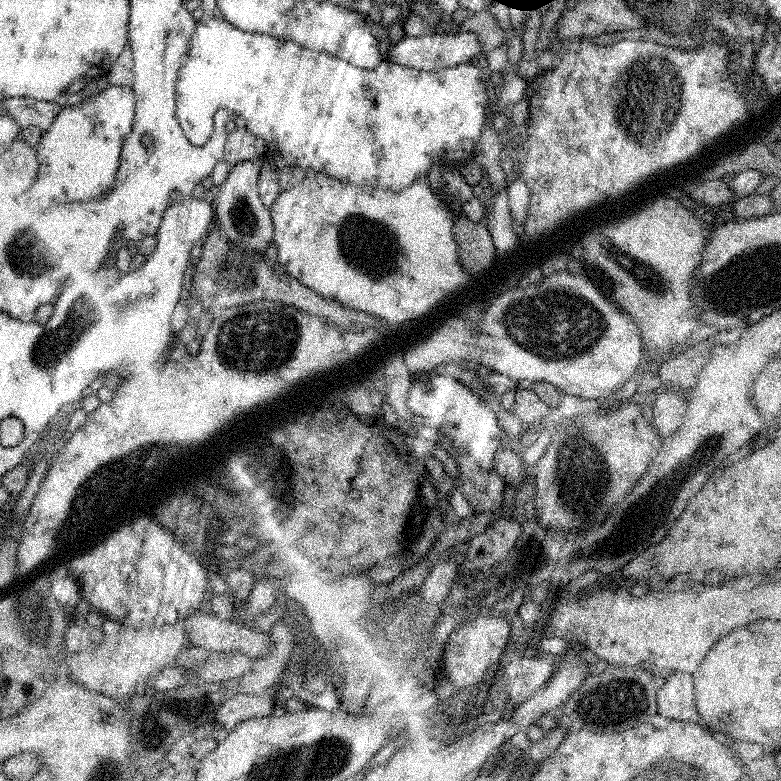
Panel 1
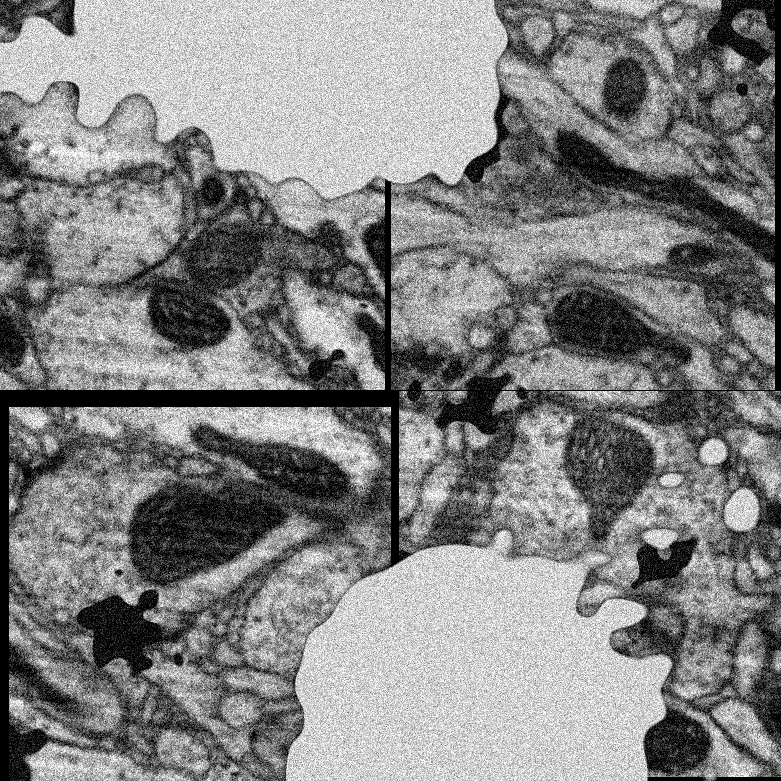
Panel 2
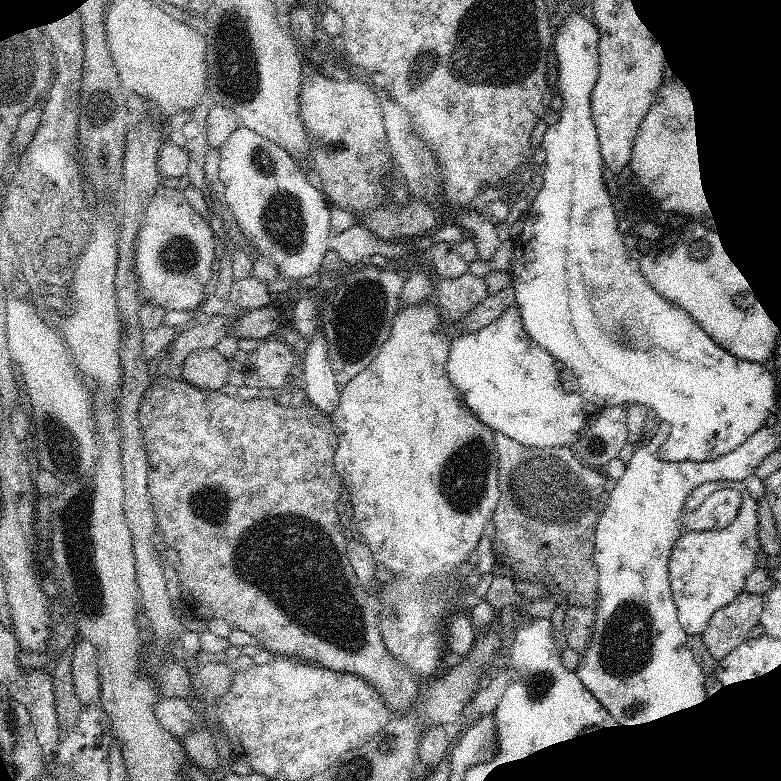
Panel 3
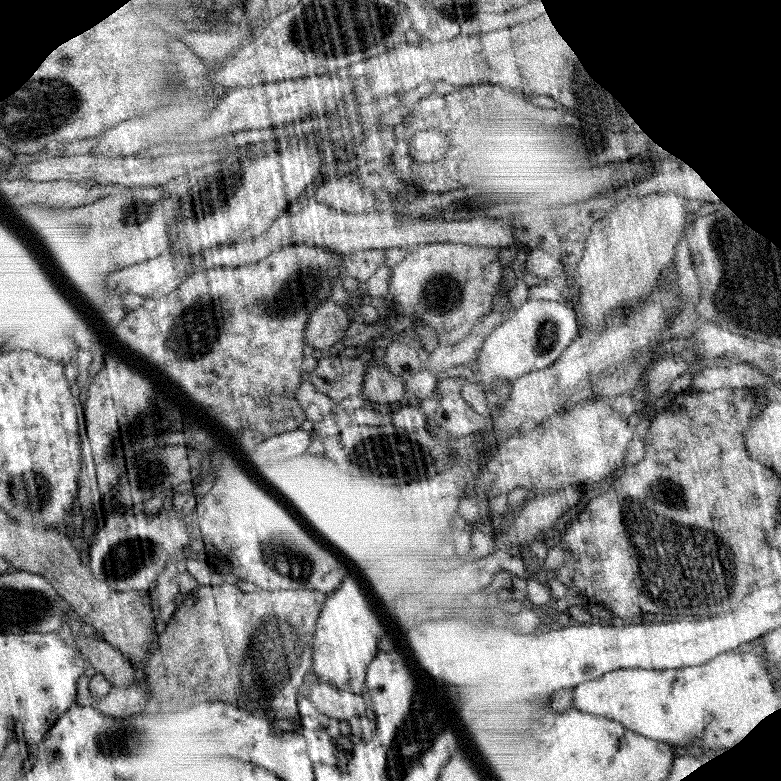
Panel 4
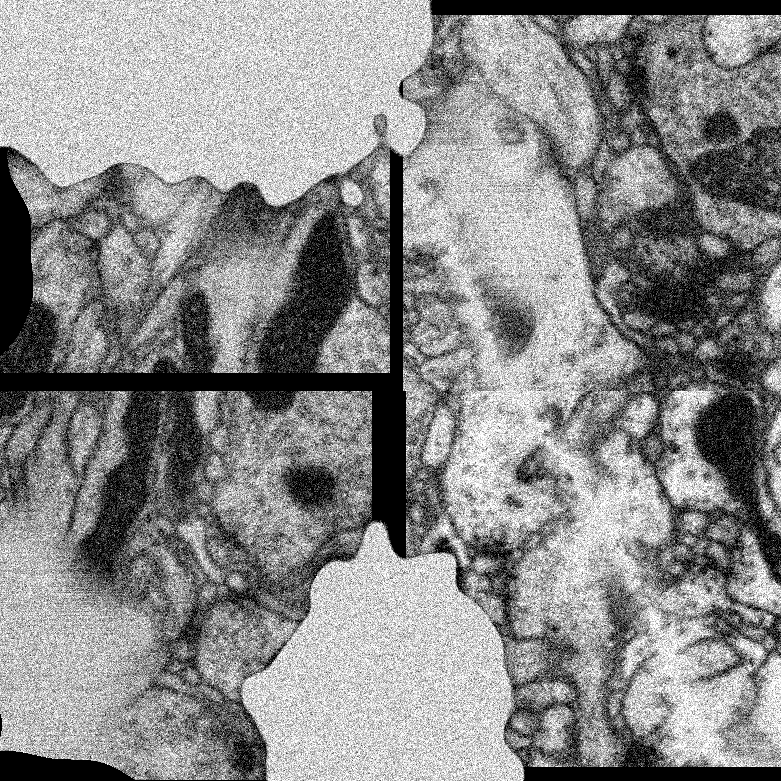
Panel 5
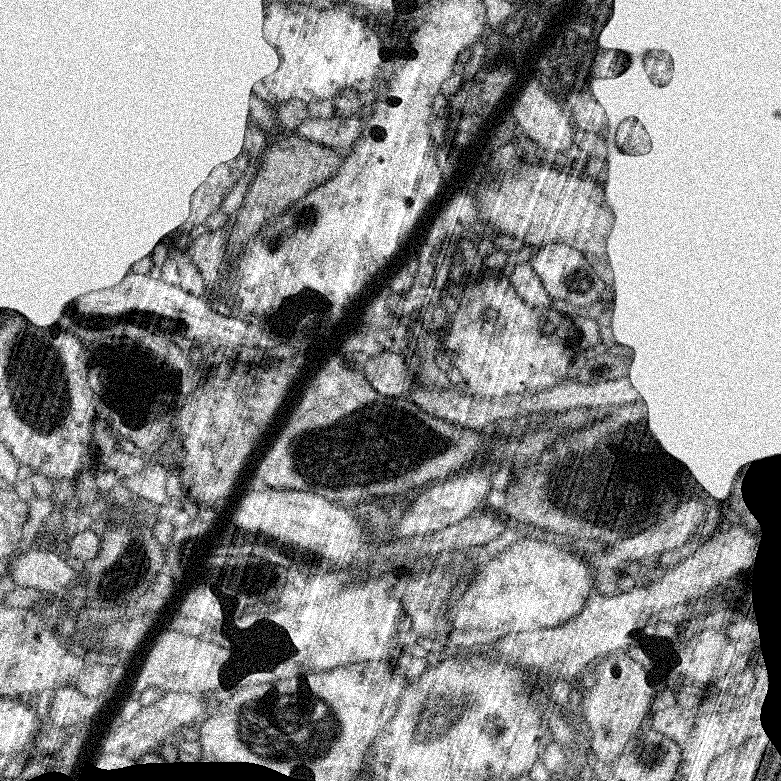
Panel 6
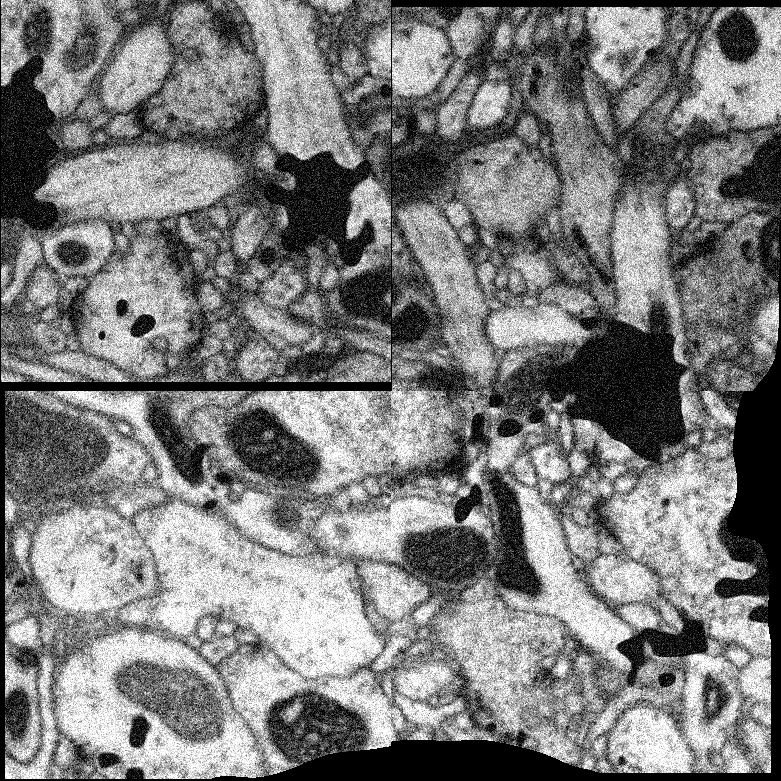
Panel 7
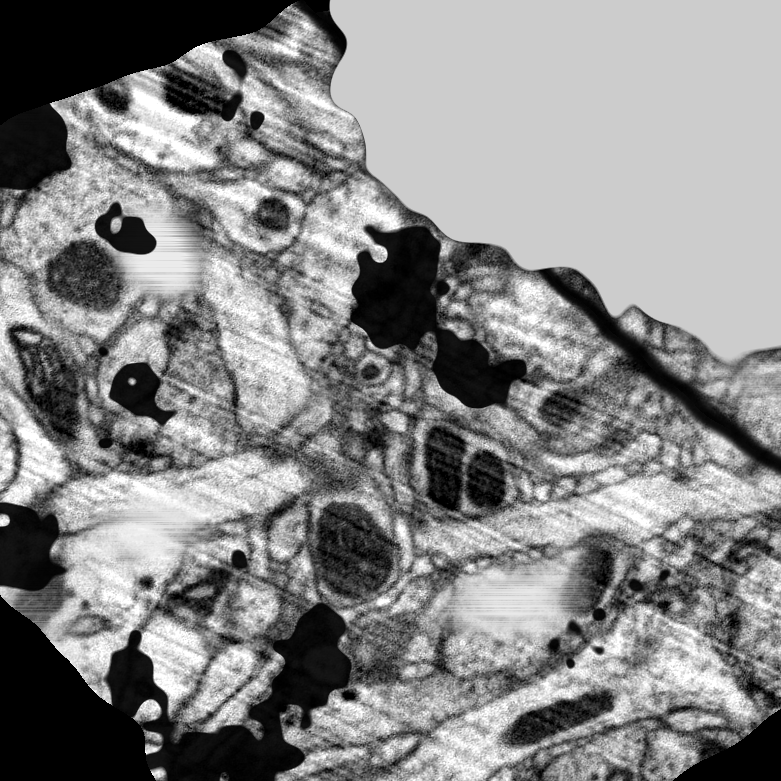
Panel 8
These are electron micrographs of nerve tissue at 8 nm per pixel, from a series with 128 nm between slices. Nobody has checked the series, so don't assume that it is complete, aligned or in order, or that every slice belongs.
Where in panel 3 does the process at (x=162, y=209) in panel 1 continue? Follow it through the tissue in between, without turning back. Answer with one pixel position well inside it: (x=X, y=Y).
(x=637, y=665)

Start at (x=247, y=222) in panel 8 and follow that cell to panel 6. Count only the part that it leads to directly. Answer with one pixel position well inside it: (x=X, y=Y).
(x=566, y=277)

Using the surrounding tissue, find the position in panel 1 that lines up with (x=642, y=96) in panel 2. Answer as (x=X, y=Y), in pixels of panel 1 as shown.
(x=567, y=466)

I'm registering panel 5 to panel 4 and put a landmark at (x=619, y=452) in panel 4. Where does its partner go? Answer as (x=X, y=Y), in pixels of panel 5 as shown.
(x=650, y=152)

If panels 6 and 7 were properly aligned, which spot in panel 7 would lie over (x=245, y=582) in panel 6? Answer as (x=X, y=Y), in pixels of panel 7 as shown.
(x=374, y=595)

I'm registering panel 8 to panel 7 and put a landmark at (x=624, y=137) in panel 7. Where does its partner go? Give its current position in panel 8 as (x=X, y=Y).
(x=412, y=754)

